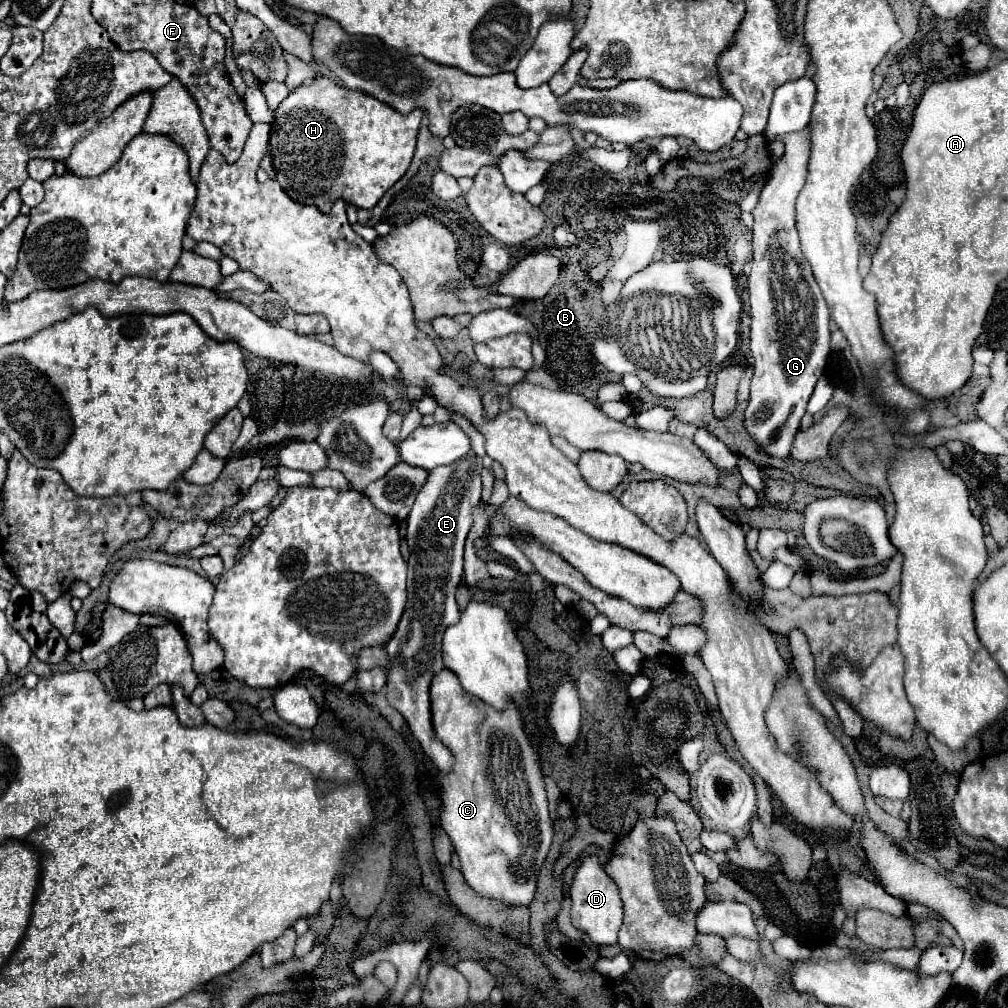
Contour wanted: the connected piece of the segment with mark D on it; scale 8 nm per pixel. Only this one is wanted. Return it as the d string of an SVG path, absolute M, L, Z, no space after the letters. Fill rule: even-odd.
M589 856L577 868L571 888L571 922L577 930L585 932L595 944L617 944L617 932L623 922L623 904L619 898L619 890L615 882L605 874L597 856Z

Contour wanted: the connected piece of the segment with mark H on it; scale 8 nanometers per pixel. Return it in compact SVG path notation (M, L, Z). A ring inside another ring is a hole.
M323 76L313 78L301 88L295 88L275 110L269 146L277 182L291 200L299 204L313 204L323 214L327 214L333 202L339 198L355 208L371 210L379 198L407 172L413 160L421 118L423 110L419 108L409 114L399 114L365 92L337 86L333 80Z

